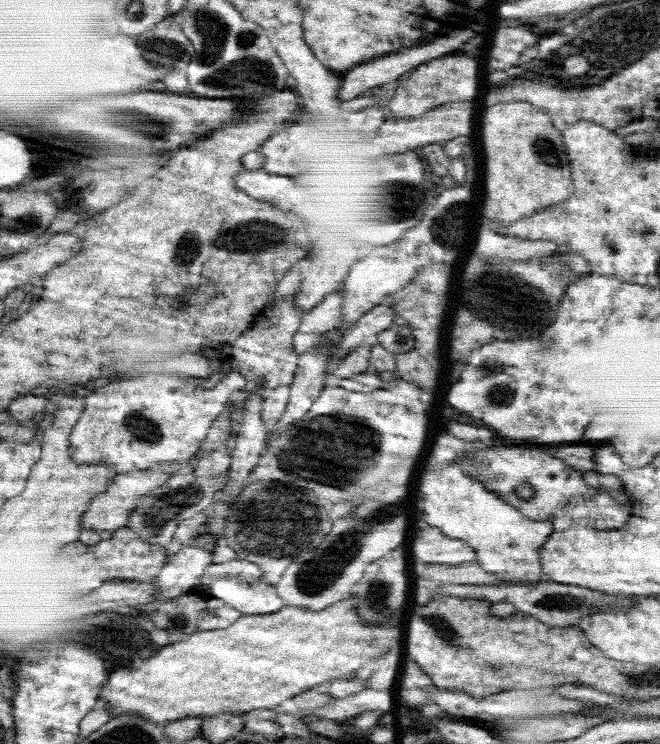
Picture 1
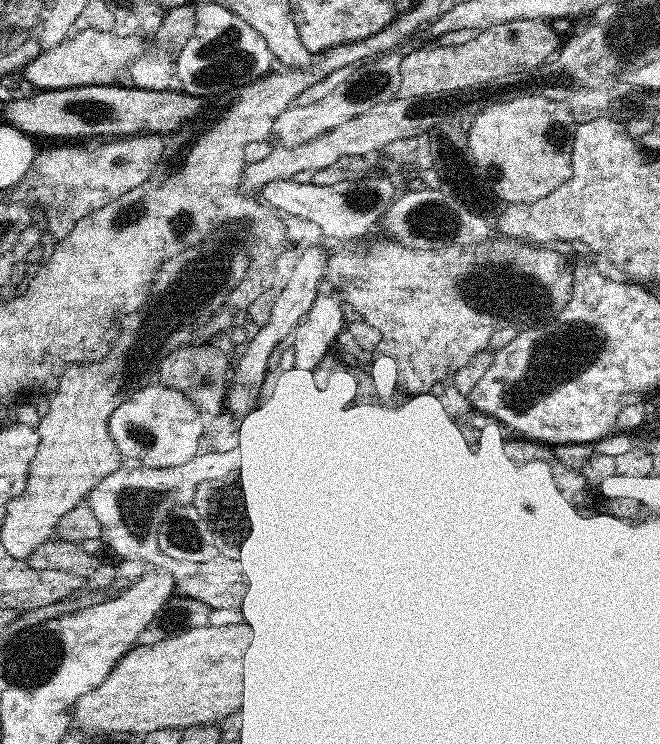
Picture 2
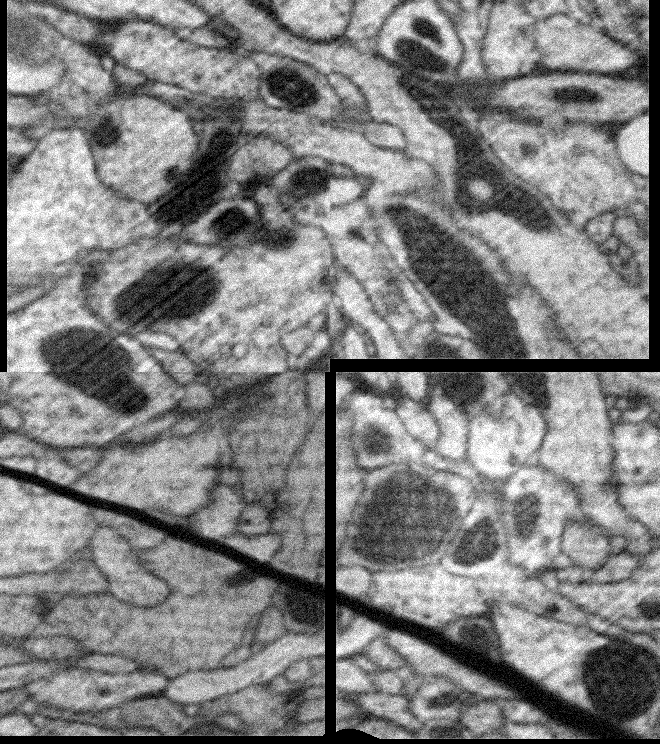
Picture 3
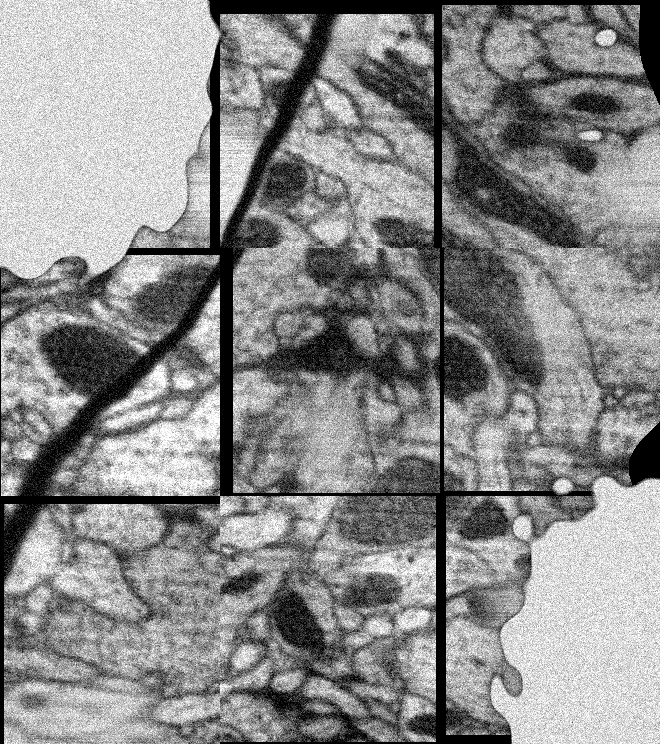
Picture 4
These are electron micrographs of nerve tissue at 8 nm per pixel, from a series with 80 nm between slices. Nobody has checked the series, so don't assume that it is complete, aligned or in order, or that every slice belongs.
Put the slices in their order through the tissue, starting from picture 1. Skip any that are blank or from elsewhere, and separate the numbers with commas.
1, 2, 3, 4

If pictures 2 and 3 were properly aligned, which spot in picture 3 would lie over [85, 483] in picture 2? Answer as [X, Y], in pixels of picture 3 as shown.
[573, 492]

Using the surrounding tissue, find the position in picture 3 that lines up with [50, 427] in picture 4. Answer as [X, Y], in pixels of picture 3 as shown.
[13, 411]

